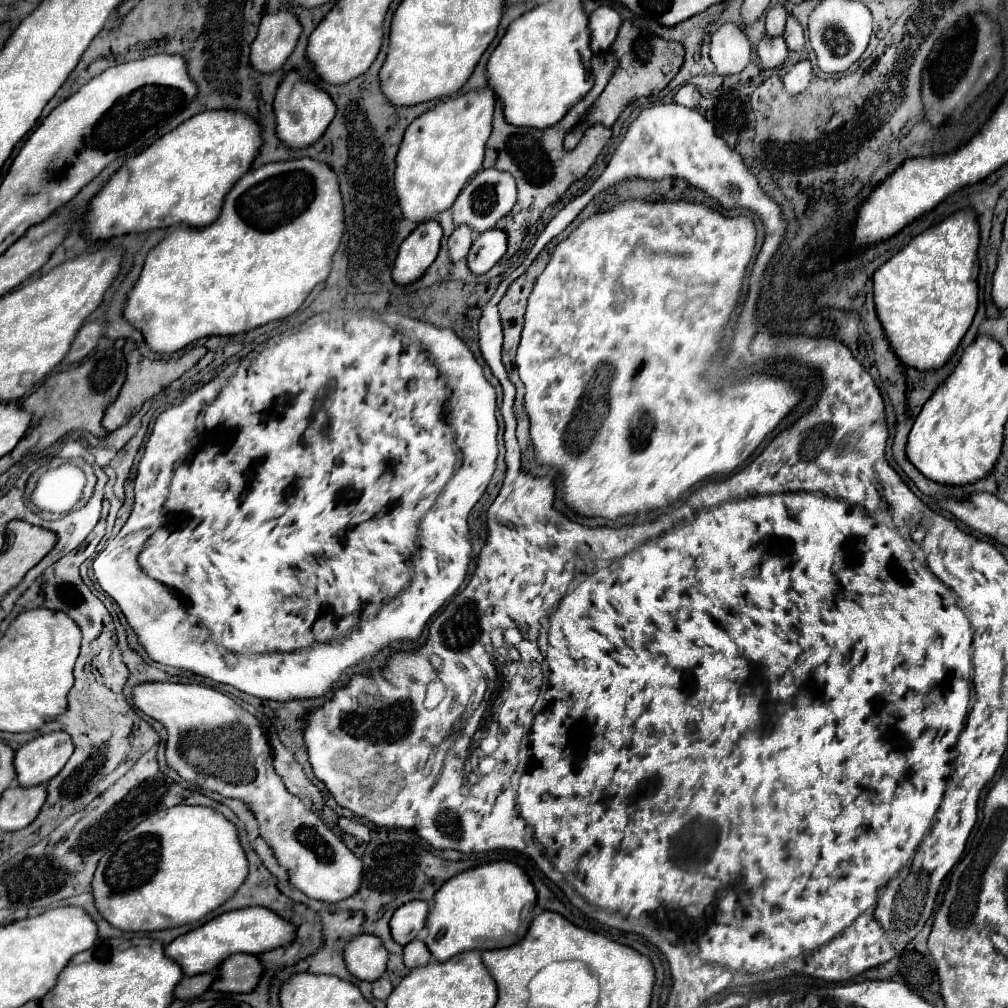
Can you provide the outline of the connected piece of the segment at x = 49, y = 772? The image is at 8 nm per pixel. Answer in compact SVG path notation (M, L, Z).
M51 732L37 736L15 752L17 784L23 788L39 786L55 778L73 754L71 736L65 732Z

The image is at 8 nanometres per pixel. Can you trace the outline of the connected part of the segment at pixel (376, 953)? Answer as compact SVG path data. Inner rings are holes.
M373 934L355 936L351 944L345 946L345 962L347 970L365 982L375 982L387 970L389 952L383 942Z

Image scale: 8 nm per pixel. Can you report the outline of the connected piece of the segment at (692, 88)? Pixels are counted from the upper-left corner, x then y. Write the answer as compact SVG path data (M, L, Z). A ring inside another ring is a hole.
M685 84L675 94L675 102L681 106L687 106L687 108L695 108L699 104L699 98L701 98L701 92L695 84Z

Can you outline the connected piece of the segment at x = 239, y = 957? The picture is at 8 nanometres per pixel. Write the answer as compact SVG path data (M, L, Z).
M235 954L229 956L221 968L215 984L211 986L217 992L253 992L263 976L263 964L253 954Z

